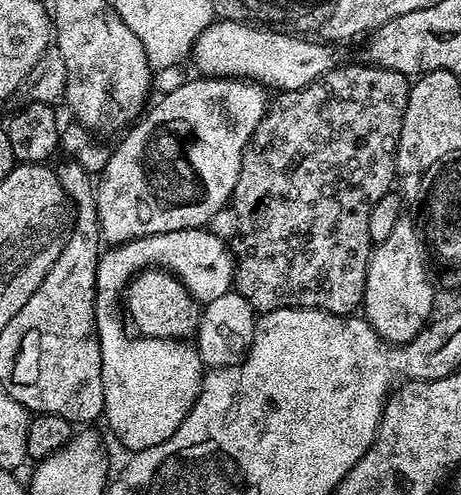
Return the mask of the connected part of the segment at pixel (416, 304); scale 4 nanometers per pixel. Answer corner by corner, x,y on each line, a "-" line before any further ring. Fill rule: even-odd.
408,215
396,219
396,225
388,239
375,244
370,250
360,309
366,322
392,345
408,343
431,320
434,289
430,286
430,273
426,270
426,255
428,256
428,249
420,236
419,226
417,229

